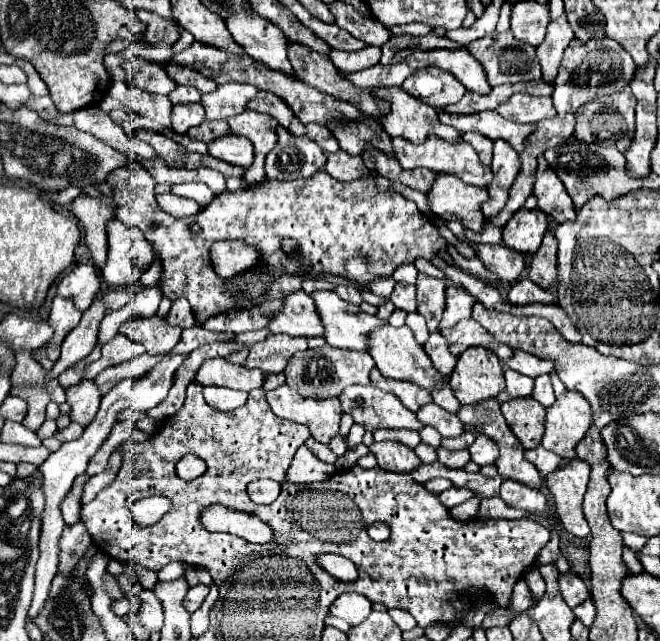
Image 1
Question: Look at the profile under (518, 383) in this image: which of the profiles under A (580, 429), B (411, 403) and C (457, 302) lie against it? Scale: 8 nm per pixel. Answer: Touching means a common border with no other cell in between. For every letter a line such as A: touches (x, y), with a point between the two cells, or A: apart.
A: apart
B: apart
C: apart

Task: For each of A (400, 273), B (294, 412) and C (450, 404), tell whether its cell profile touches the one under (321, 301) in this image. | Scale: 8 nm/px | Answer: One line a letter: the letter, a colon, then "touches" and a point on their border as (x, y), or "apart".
A: apart
B: apart
C: apart

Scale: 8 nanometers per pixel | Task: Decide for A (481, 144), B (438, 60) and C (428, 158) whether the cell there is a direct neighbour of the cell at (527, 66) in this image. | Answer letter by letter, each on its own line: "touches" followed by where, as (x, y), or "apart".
A: apart
B: touches (480, 64)
C: apart

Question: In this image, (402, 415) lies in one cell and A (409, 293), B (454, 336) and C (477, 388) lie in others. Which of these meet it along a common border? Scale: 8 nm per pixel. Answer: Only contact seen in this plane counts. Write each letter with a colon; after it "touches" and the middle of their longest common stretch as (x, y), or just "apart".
A: apart
B: apart
C: apart

